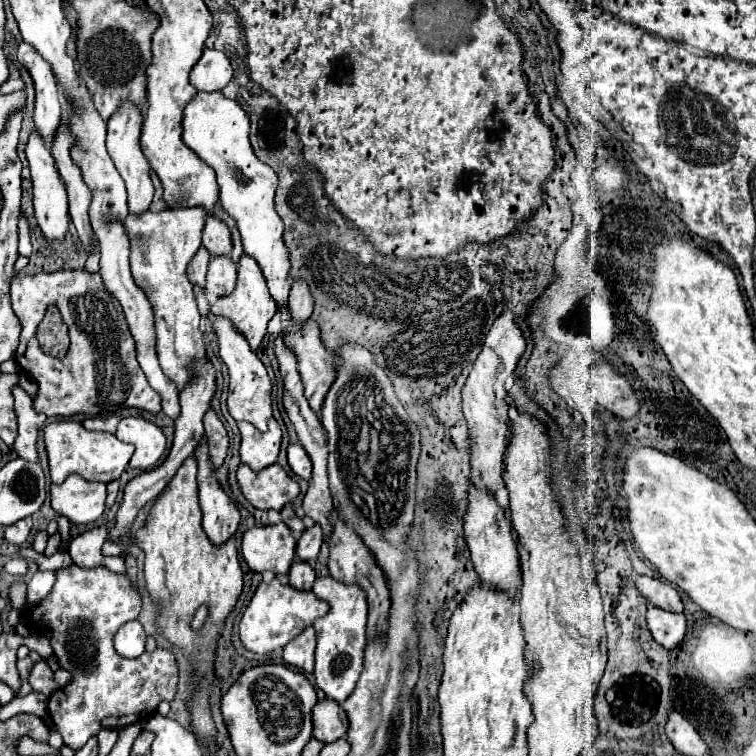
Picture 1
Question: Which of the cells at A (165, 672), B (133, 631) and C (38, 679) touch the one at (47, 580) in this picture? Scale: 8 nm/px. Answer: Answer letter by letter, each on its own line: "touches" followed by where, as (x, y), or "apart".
A: touches (48, 592)
B: apart
C: apart

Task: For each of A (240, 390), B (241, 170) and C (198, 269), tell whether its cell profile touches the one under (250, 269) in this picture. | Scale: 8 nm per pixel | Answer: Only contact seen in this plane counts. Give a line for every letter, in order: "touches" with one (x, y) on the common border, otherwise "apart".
A: touches (233, 326)
B: touches (263, 276)
C: apart

